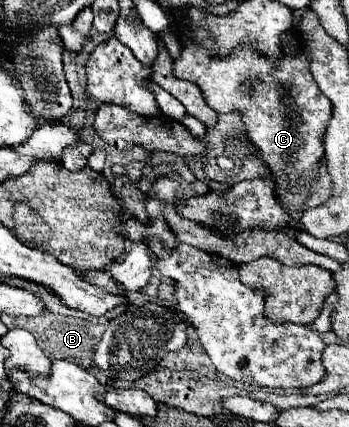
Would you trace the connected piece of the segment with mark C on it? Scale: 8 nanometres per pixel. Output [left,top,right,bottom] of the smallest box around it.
[173,16,333,210]

